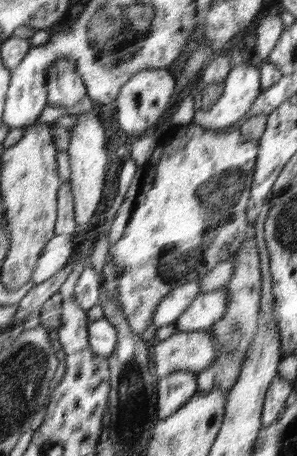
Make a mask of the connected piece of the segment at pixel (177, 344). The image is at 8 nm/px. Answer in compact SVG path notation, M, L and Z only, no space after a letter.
M210 330L176 332L154 347L158 379L169 373L190 370L198 374L213 364L217 347Z

